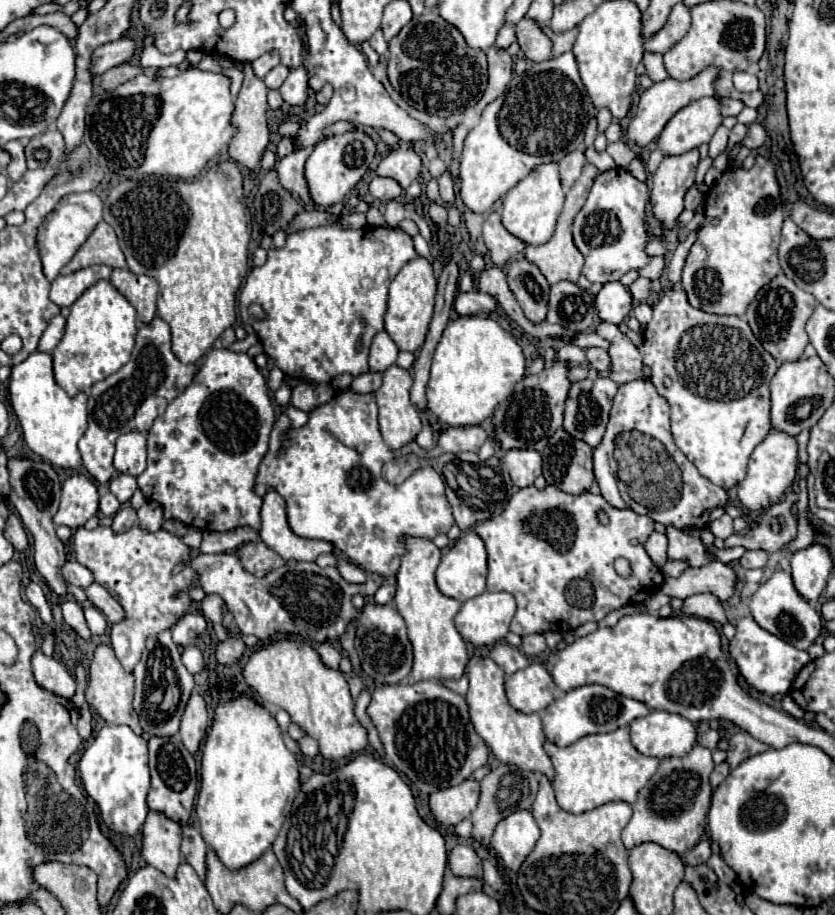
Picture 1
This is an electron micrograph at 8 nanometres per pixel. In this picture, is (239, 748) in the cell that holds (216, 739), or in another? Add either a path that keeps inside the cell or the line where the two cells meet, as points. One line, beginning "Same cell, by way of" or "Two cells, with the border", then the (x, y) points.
Same cell, by way of (211, 748)

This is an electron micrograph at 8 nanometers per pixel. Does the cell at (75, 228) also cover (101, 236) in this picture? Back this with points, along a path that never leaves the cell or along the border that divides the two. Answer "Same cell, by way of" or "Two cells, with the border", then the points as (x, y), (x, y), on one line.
Two cells, with the border (61, 274), (62, 267), (74, 257), (78, 249), (92, 234), (96, 225), (103, 220)

